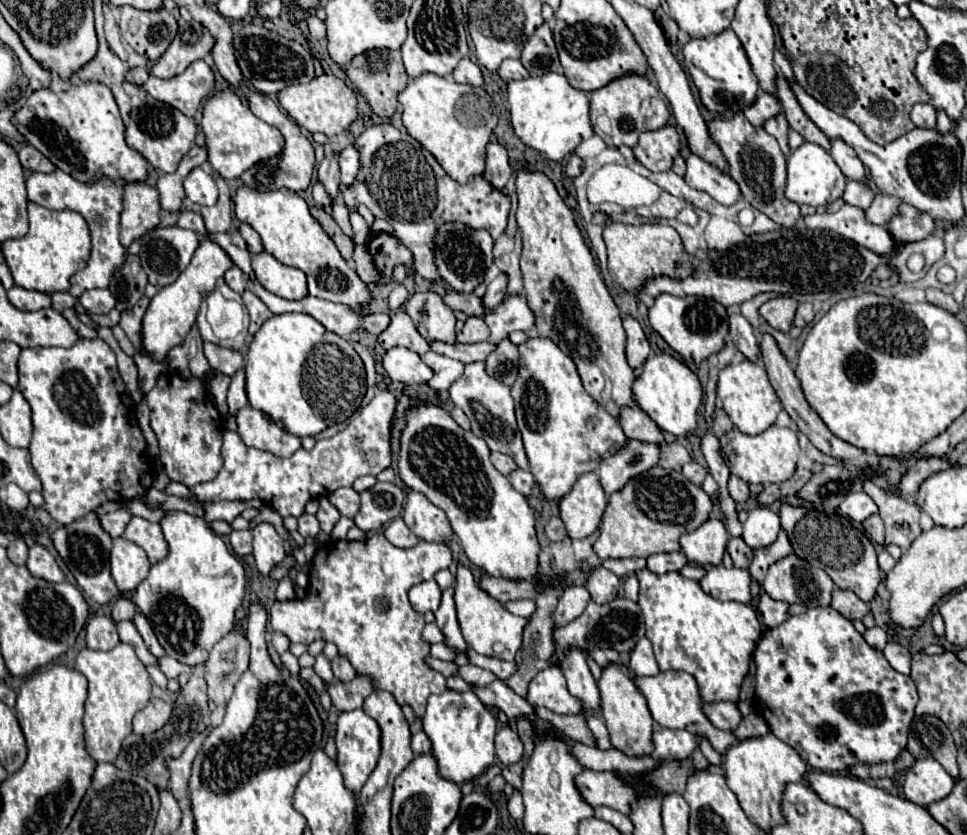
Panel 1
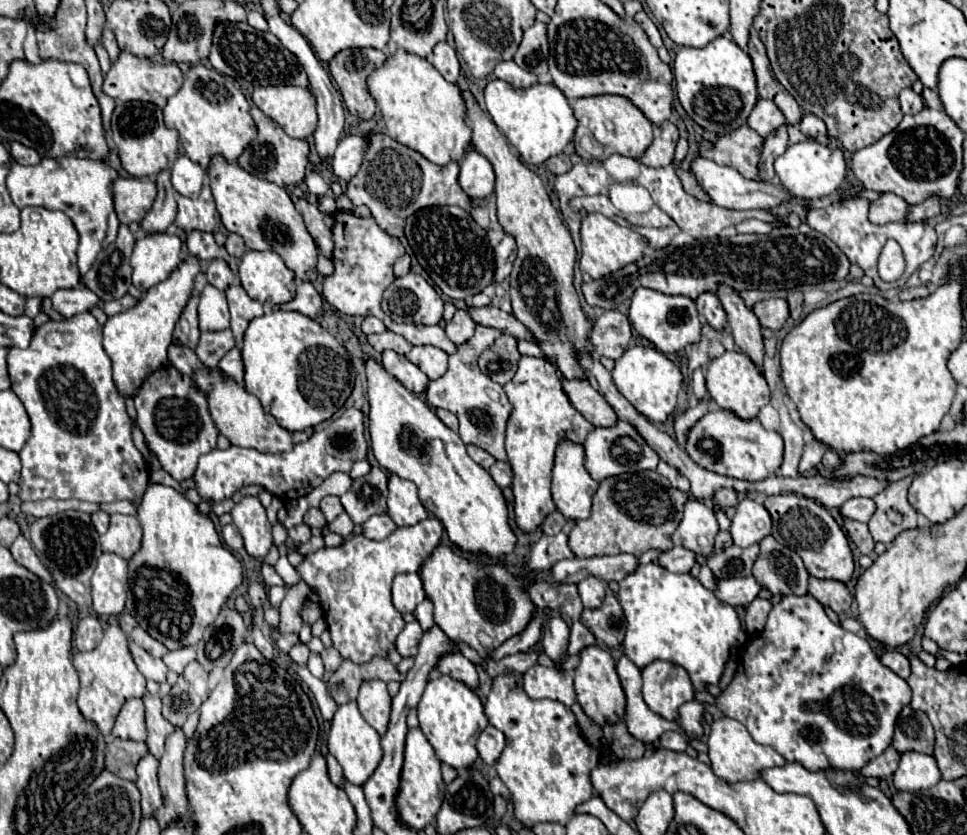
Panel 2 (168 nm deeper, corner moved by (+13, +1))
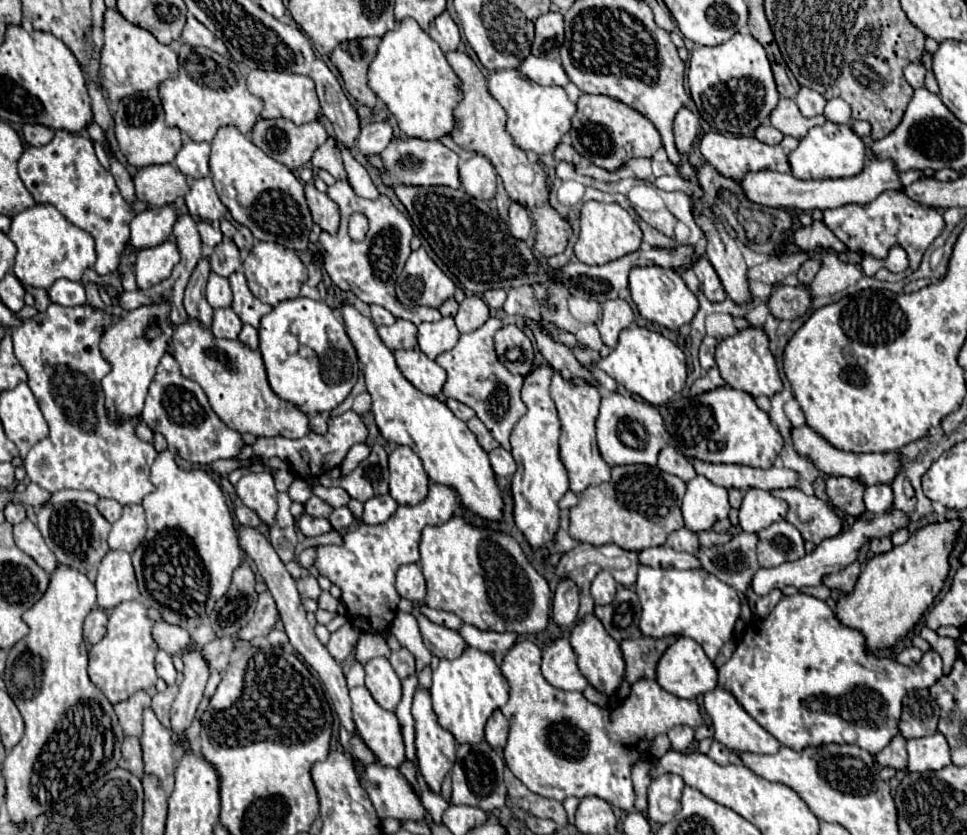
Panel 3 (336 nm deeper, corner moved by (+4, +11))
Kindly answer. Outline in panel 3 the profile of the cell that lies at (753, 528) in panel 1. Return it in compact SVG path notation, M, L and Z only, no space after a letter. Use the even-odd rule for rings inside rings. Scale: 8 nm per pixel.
M749 489L743 497L741 509L739 509L739 523L743 531L757 533L771 523L783 521L787 513L785 501L773 497L769 491L763 489Z

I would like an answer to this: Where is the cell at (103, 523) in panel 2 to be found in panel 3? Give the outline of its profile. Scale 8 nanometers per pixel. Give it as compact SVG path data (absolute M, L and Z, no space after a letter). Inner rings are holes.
M99 499L95 507L99 509L99 513L101 513L109 523L117 521L117 517L121 517L121 509L123 509L123 507L121 507L117 501L113 501L113 499Z

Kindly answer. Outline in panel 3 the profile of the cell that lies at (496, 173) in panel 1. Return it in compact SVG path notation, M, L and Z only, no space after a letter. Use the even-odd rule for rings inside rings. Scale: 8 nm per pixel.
M473 155L469 161L461 163L459 167L459 181L471 197L481 201L489 201L495 195L497 173L493 165L483 155Z

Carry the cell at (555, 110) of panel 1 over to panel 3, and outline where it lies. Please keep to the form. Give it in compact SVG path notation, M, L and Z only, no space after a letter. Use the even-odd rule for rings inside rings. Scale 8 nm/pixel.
M517 69L491 73L489 93L507 113L505 131L513 137L513 143L519 149L533 151L537 155L551 153L559 145L561 137L571 129L571 117L577 111L577 107L567 99L563 87L541 87L523 77L523 73Z

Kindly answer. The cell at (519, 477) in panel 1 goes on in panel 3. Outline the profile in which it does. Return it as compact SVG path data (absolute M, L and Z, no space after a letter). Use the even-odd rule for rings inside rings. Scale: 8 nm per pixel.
M497 447L497 449L489 451L487 455L489 455L489 461L491 461L491 467L493 467L495 475L509 477L509 475L513 475L513 473L515 473L517 463L513 461L511 453L509 453L509 451L505 451L503 447Z

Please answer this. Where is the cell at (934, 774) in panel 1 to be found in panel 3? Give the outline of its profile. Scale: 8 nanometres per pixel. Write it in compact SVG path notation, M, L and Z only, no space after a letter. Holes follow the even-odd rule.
M939 731L929 737L909 739L907 751L909 751L909 765L907 765L909 771L925 773L925 771L937 771L951 765L947 739Z

